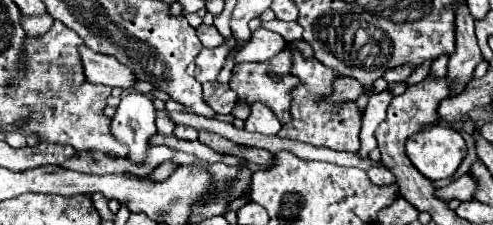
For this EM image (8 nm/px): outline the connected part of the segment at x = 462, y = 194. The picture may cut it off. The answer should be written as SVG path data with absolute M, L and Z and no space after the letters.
M468 173L458 177L454 183L450 183L448 187L436 189L434 195L442 201L450 201L450 199L458 199L458 201L466 201L470 199L474 193L474 177L470 177Z

